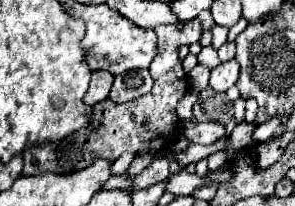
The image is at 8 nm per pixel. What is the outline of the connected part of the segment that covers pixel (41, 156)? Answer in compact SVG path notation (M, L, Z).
M197 19L183 23L181 29L175 25L159 25L155 27L157 33L157 57L151 63L151 77L155 79L153 91L145 97L139 97L131 103L117 105L111 99L97 103L91 111L91 125L87 131L79 131L67 137L61 143L45 143L37 149L29 149L23 155L23 175L39 175L39 173L57 173L67 175L77 169L87 167L91 161L103 157L113 163L121 153L129 151L137 155L155 155L161 151L169 151L173 139L181 133L181 121L177 117L177 103L189 91L187 75L181 67L181 59L177 57L179 45L191 45L201 37L201 25Z

